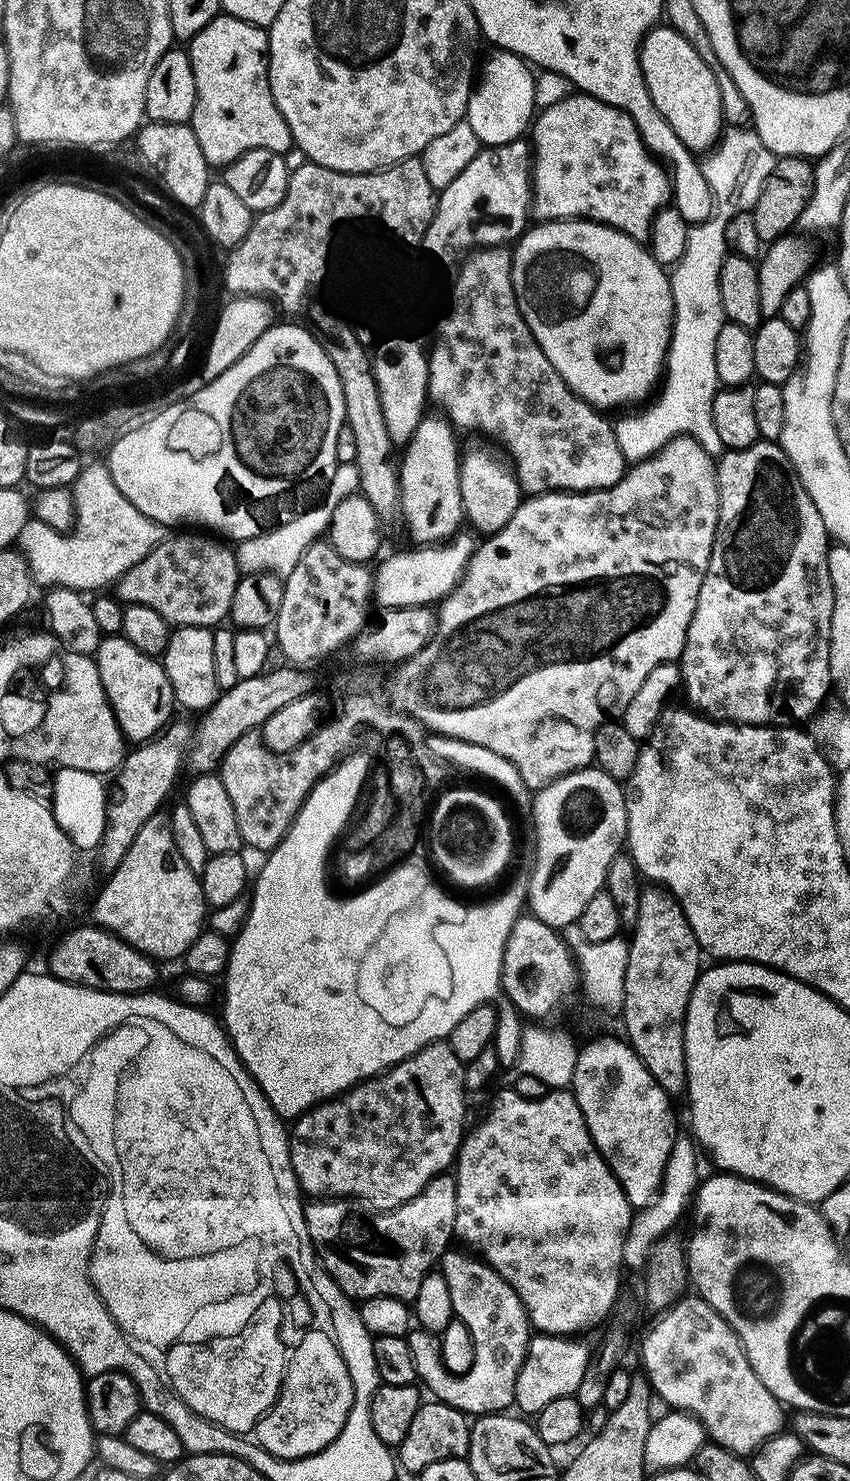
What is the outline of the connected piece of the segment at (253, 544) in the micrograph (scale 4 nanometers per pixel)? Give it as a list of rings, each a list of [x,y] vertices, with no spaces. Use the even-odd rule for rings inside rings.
[[[356,463],[341,464],[326,489],[328,497],[325,498],[324,504],[302,513],[301,516],[293,515],[291,517],[293,520],[289,524],[284,524],[281,528],[269,527],[261,536],[245,540],[239,545],[238,559],[241,573],[253,576],[259,572],[272,572],[281,578],[294,574],[294,566],[298,566],[298,562],[302,562],[302,554],[306,554],[306,550],[310,550],[310,546],[321,543],[329,535],[334,510],[338,510],[338,506],[346,498],[357,495],[361,491],[360,487],[362,487],[362,481]]]

